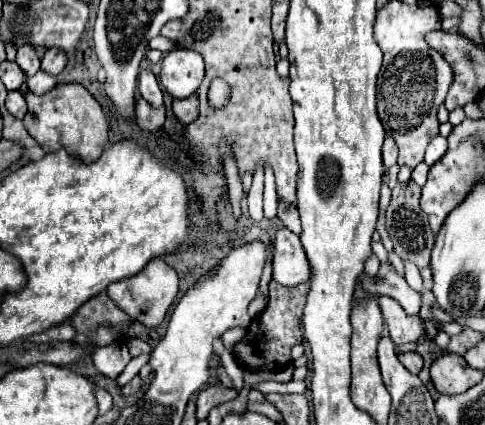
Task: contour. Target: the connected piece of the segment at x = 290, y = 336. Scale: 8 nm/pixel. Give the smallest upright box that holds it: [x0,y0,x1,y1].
[234,280,308,370]

